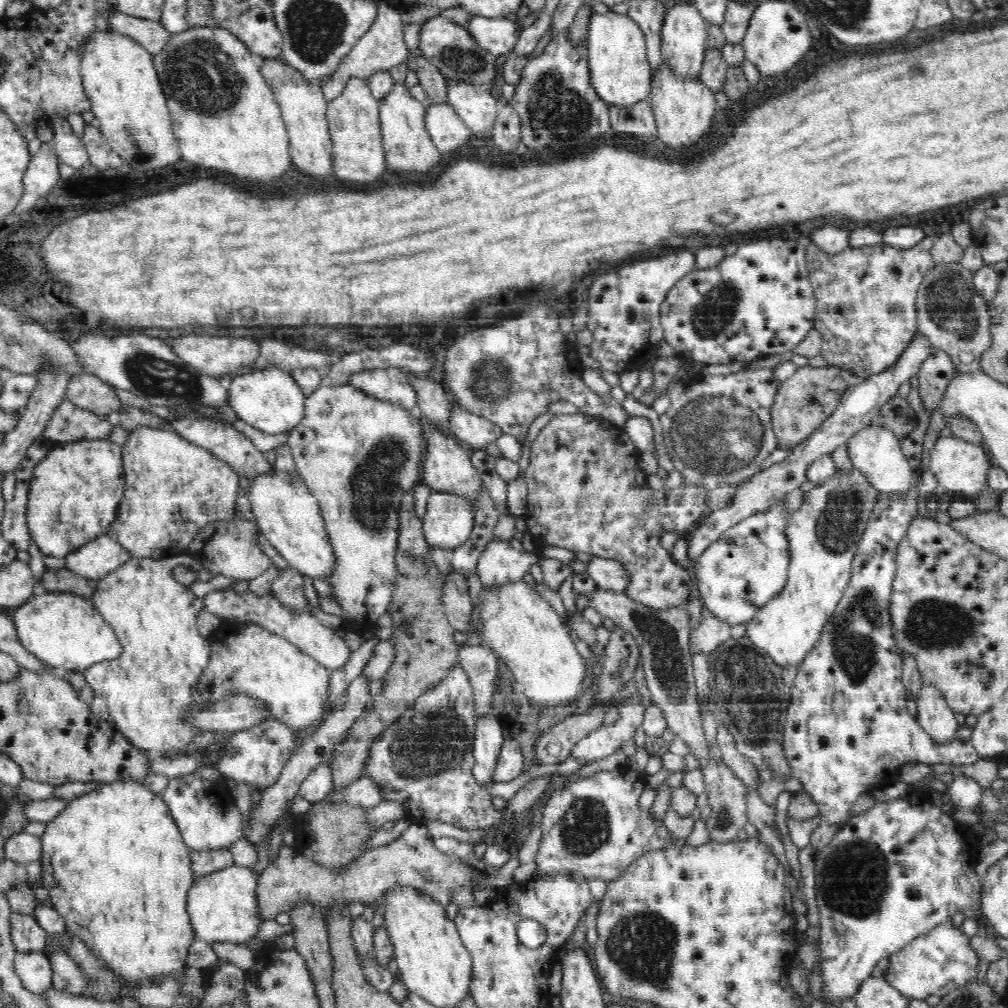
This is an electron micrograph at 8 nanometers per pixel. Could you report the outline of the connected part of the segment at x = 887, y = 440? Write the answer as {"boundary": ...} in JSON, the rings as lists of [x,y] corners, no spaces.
{"boundary":[[[868,426],[859,430],[845,444],[851,464],[859,468],[880,492],[902,492],[909,484],[913,469],[902,452],[901,439],[891,430]]]}

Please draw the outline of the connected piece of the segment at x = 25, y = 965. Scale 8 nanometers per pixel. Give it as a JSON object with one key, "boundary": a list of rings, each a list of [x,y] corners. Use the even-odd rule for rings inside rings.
{"boundary":[[[18,951],[14,958],[16,973],[24,987],[40,994],[48,985],[52,985],[54,969],[49,958],[41,951]]]}

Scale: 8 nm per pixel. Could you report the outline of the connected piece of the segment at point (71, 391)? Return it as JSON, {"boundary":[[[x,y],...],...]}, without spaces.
{"boundary":[[[85,373],[71,377],[65,397],[78,409],[109,418],[122,406],[107,383]]]}

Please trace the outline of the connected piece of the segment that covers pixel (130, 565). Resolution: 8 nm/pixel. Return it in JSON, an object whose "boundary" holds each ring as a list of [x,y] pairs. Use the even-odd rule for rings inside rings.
{"boundary":[[[191,554],[185,556],[176,556],[174,558],[168,558],[164,560],[154,559],[141,559],[130,557],[124,564],[121,564],[116,570],[109,572],[104,578],[97,581],[96,590],[92,593],[92,605],[96,611],[99,612],[100,617],[104,620],[104,623],[108,627],[112,628],[112,631],[118,638],[119,645],[121,646],[121,654],[117,660],[101,663],[99,666],[91,667],[86,673],[84,673],[84,680],[88,684],[88,688],[94,692],[95,697],[101,698],[106,703],[109,710],[109,720],[113,721],[117,725],[117,731],[119,731],[131,744],[138,747],[142,747],[156,756],[168,756],[179,753],[186,753],[186,745],[190,741],[190,738],[196,736],[196,733],[192,729],[186,729],[182,723],[180,723],[183,710],[192,702],[192,692],[196,688],[200,676],[202,676],[205,667],[208,665],[208,658],[210,656],[210,648],[207,638],[203,638],[198,632],[198,614],[205,609],[205,602],[202,598],[196,597],[196,594],[192,593],[188,587],[184,587],[180,584],[173,575],[173,571],[177,566],[190,564],[188,558],[192,558]]]}

